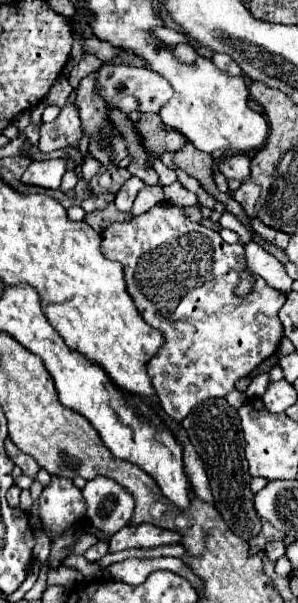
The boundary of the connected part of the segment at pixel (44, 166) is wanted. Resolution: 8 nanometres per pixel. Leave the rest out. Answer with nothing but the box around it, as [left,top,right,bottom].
[21,158,67,190]

